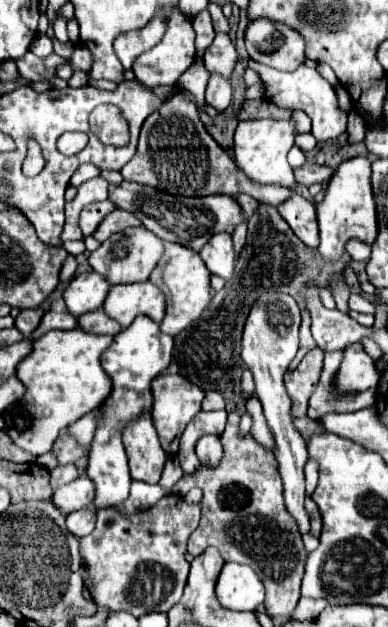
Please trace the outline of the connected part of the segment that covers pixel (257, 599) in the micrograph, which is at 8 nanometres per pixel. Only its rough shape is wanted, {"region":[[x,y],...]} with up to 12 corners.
{"region":[[226,563],[216,581],[224,609],[256,611],[264,585],[248,565]]}

